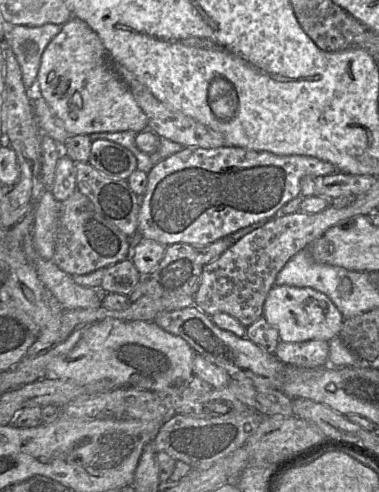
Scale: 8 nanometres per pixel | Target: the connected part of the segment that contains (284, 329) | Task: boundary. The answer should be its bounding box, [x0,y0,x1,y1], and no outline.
[263,285,344,342]

